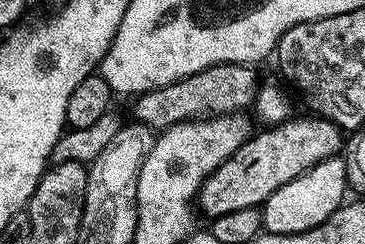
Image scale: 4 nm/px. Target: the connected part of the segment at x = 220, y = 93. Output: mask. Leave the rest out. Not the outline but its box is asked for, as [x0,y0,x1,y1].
[134,64,257,130]

